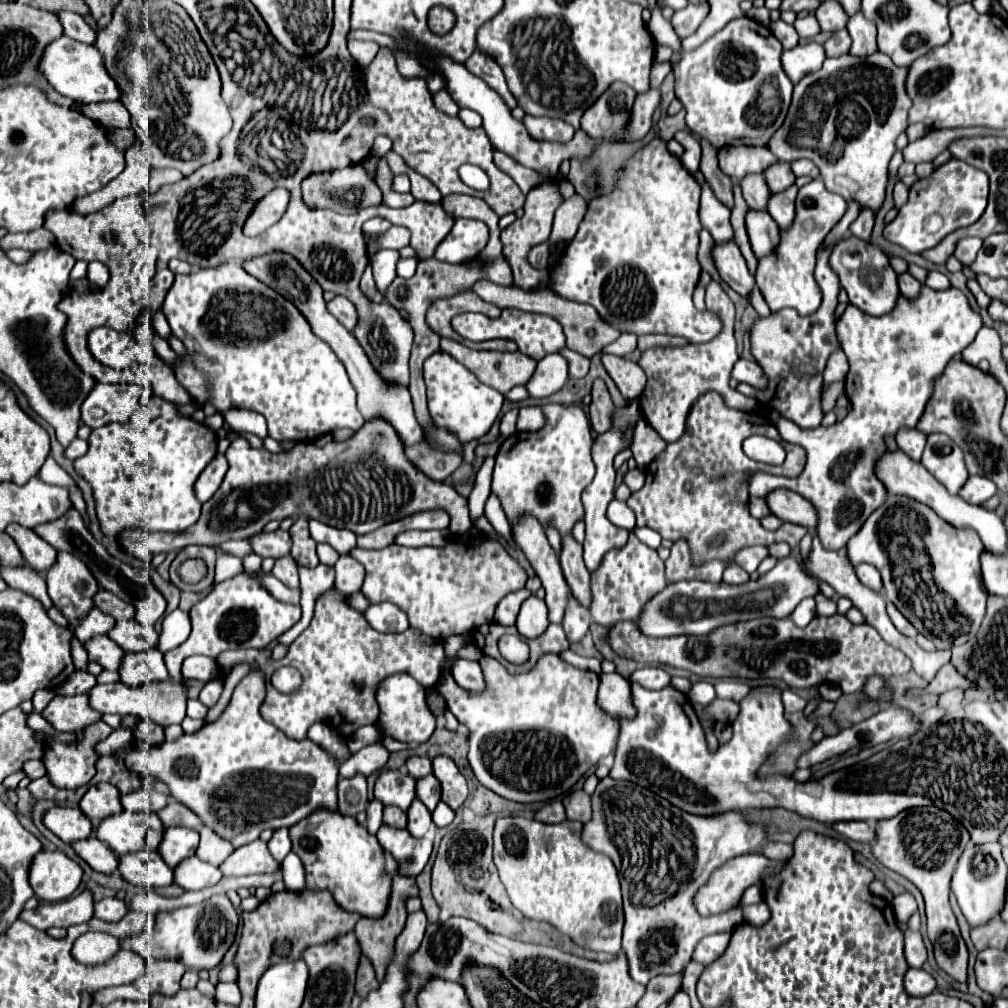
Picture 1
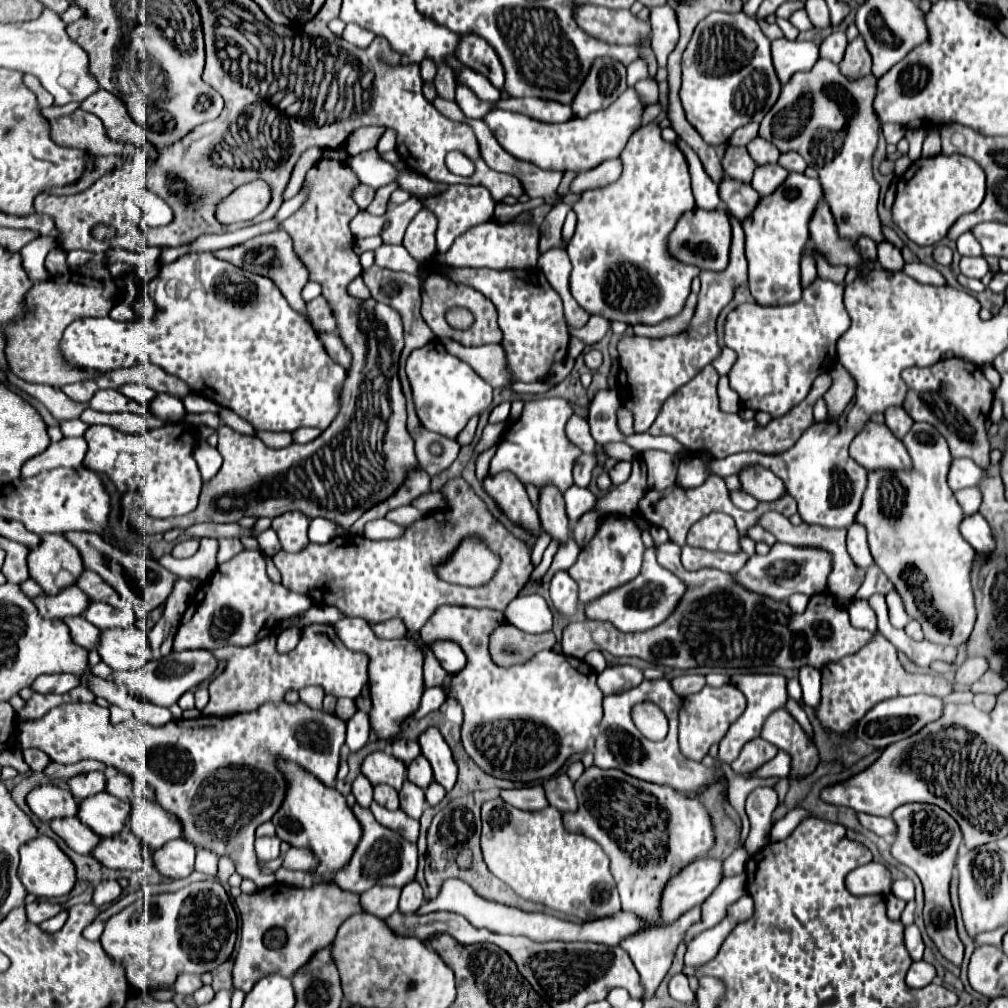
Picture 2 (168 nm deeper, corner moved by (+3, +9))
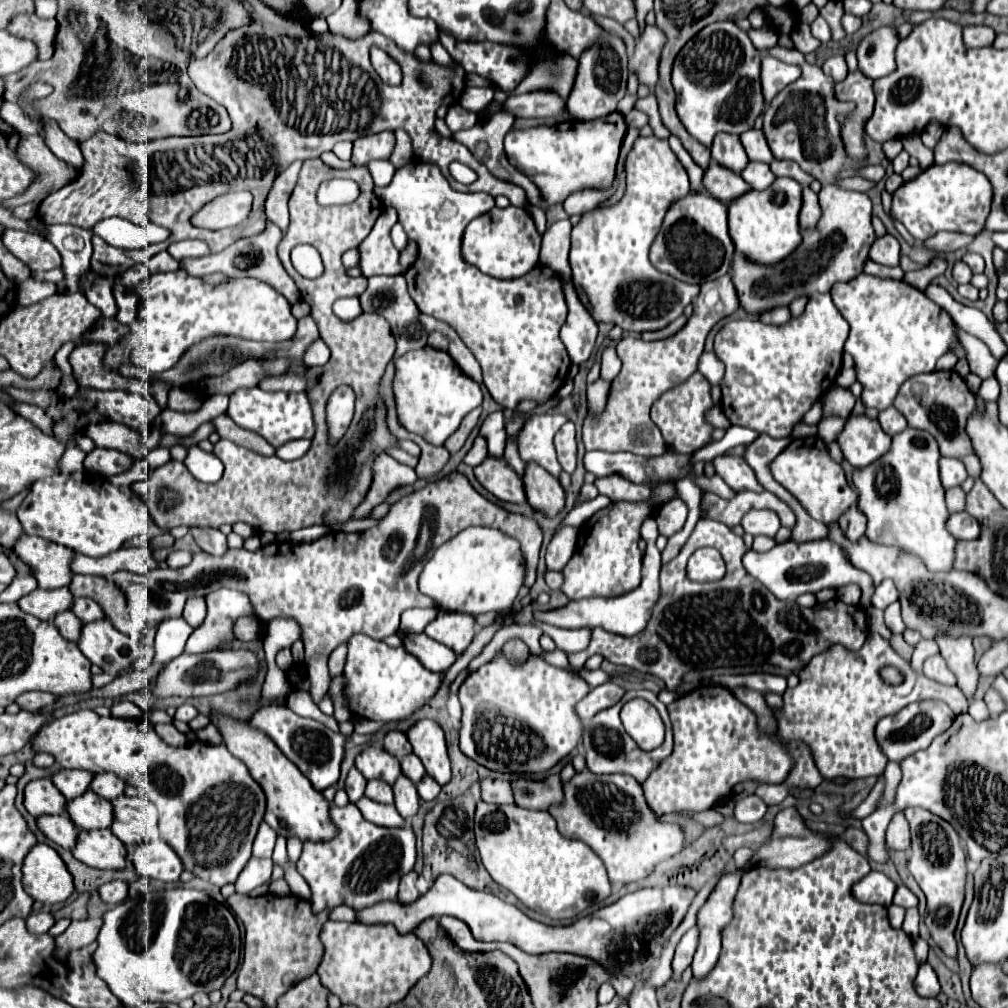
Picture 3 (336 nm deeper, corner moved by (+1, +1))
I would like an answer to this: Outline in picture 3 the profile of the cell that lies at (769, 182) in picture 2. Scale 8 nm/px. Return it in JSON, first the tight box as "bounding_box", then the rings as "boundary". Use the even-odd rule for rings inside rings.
{"bounding_box":[740,162,774,190],"boundary":[[[748,162],[746,170],[742,170],[740,174],[752,188],[756,190],[764,190],[766,186],[770,186],[774,182],[774,174],[770,172],[770,166],[764,162]]]}

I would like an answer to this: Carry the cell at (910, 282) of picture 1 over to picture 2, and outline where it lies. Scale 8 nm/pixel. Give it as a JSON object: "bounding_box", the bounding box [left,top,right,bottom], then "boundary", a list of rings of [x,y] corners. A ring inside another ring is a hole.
{"bounding_box":[878,242,904,272],"boundary":[[[890,242],[878,244],[878,262],[882,264],[884,270],[900,272],[904,268],[904,258],[898,248],[894,248]]]}

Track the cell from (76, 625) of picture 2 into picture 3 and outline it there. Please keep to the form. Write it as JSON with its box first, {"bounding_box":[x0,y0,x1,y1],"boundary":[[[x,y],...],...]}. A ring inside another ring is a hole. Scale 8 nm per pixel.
{"bounding_box":[50,610,82,642],"boundary":[[[66,610],[66,612],[62,612],[62,614],[56,614],[56,616],[50,620],[50,624],[56,626],[58,632],[60,632],[66,640],[76,642],[78,636],[80,636],[80,626],[82,626],[82,622],[78,622],[78,618],[76,618],[70,610]]]}

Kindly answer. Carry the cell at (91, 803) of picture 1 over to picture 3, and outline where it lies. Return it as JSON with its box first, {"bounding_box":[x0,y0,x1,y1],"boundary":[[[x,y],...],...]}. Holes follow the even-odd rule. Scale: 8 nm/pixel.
{"bounding_box":[50,770,92,800],"boundary":[[[58,770],[50,780],[66,800],[74,800],[90,788],[90,778],[92,774],[86,770]]]}

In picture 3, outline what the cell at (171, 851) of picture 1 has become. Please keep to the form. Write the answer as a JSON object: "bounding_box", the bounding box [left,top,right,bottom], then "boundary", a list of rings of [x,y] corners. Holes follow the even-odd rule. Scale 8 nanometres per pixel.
{"bounding_box":[110,796,158,846],"boundary":[[[118,796],[112,800],[114,822],[110,830],[126,846],[158,838],[158,810],[148,798]]]}

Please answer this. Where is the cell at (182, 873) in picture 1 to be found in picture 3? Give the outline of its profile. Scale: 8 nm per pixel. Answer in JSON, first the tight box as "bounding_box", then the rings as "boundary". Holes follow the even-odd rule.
{"bounding_box":[130,840,184,882],"boundary":[[[162,840],[142,842],[142,846],[132,846],[130,864],[140,876],[160,882],[178,882],[184,870],[178,854]]]}

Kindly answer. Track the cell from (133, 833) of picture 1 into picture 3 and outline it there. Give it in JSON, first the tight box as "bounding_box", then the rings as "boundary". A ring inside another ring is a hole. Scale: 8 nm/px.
{"bounding_box":[66,790,112,830],"boundary":[[[92,790],[66,802],[66,812],[70,820],[82,830],[110,828],[112,824],[112,804],[106,798],[98,798],[98,794]]]}

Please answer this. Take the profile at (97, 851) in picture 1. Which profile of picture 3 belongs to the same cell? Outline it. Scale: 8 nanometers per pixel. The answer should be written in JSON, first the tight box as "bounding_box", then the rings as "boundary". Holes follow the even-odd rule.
{"bounding_box":[36,814,78,850],"boundary":[[[48,814],[42,818],[36,818],[36,824],[44,832],[44,836],[48,836],[52,842],[56,842],[58,846],[62,846],[66,850],[70,850],[78,838],[78,830],[70,822],[68,816]]]}

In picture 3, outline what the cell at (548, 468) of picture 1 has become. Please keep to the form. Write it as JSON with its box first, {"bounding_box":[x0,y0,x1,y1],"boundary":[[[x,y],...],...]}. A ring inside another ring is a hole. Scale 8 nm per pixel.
{"bounding_box":[516,414,568,478],"boundary":[[[562,414],[532,416],[516,440],[520,458],[524,462],[538,462],[544,470],[548,470],[552,476],[558,478],[562,468],[556,460],[556,450],[552,440],[564,422],[568,422],[568,418]]]}

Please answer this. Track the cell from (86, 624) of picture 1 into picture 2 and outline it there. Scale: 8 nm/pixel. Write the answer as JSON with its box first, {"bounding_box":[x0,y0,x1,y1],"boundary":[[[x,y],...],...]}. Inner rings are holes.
{"bounding_box":[34,586,90,620],"boundary":[[[68,586],[58,596],[42,594],[34,598],[38,612],[44,618],[54,618],[54,620],[64,620],[68,616],[82,616],[84,610],[88,610],[88,602],[90,598],[78,586]]]}

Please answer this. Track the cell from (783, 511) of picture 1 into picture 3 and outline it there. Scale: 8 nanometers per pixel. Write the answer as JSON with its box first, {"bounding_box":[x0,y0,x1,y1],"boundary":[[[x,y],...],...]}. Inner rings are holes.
{"bounding_box":[712,454,764,492],"boundary":[[[720,454],[712,460],[712,466],[716,474],[736,492],[762,492],[764,488],[758,484],[752,468],[746,464],[744,458],[738,458],[734,454]]]}

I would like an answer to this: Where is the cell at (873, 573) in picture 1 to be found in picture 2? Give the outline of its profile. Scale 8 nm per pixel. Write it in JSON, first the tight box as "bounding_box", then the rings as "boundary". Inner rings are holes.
{"bounding_box":[848,524,874,568],"boundary":[[[852,524],[850,528],[848,528],[848,554],[852,556],[852,560],[854,560],[854,564],[858,566],[858,568],[868,568],[874,560],[872,560],[872,554],[870,554],[870,550],[868,550],[868,542],[866,542],[866,530],[864,530],[864,526],[860,526],[860,524]]]}

